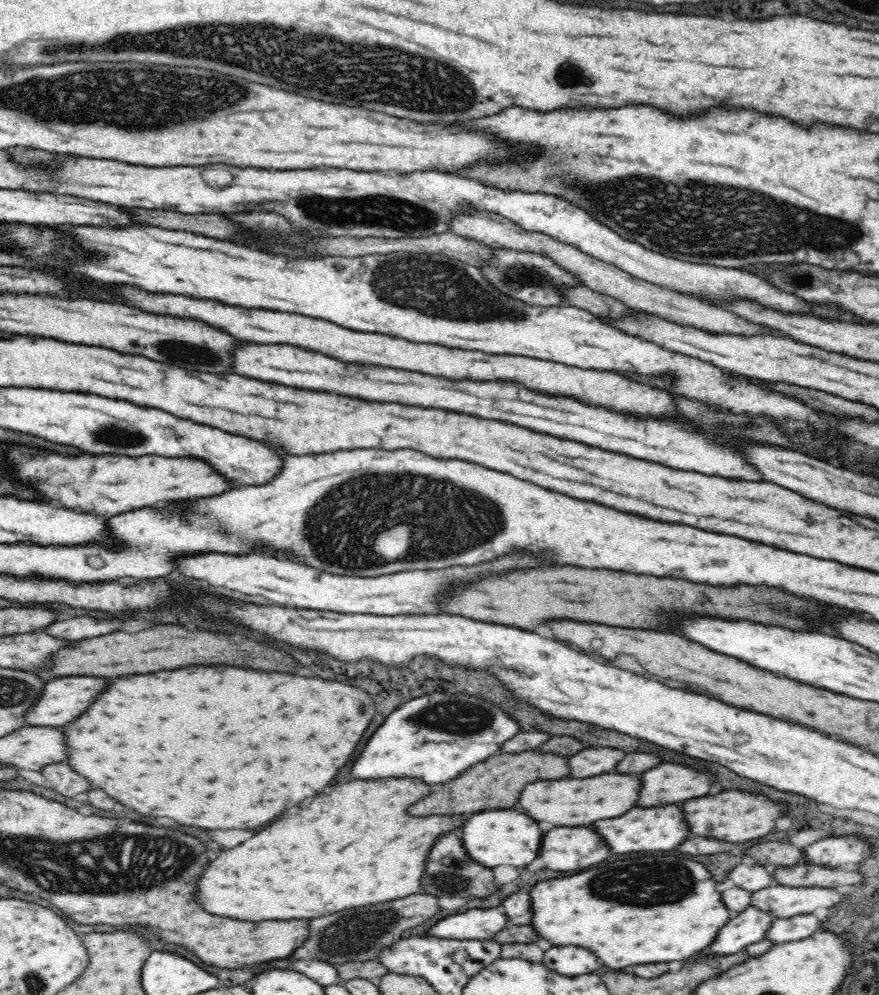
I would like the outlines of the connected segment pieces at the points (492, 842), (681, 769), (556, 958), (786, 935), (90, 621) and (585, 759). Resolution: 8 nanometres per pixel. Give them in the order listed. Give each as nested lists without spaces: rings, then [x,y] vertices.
[[[486,810],[480,814],[470,816],[462,826],[462,842],[472,861],[494,868],[494,866],[526,866],[528,862],[536,860],[540,842],[542,842],[542,830],[538,822],[534,822],[528,814],[516,812],[516,810]]]
[[[660,764],[640,774],[642,790],[636,806],[666,806],[706,796],[712,776],[680,764]]]
[[[560,946],[560,948],[550,948],[543,956],[544,966],[564,977],[575,977],[581,974],[599,973],[602,968],[598,958],[586,950],[586,948],[576,948],[576,946]]]
[[[813,913],[796,915],[792,918],[774,919],[770,928],[766,930],[764,939],[769,940],[772,946],[801,941],[820,930],[820,922],[820,918]]]
[[[80,616],[80,618],[54,621],[52,624],[44,626],[40,631],[59,640],[66,640],[66,638],[68,640],[82,640],[88,636],[114,632],[120,628],[120,624],[122,624],[122,620],[96,620],[96,618]]]
[[[592,747],[584,749],[568,758],[568,768],[572,778],[588,778],[588,776],[598,776],[608,770],[612,770],[622,758],[624,752],[611,747]]]

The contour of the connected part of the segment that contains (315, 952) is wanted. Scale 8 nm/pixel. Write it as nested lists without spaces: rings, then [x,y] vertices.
[[[424,892],[392,900],[376,906],[364,906],[356,910],[344,910],[338,914],[330,914],[324,918],[316,918],[310,922],[310,934],[304,940],[304,948],[309,952],[309,958],[324,961],[331,965],[339,965],[350,961],[374,959],[384,946],[402,939],[402,932],[414,928],[436,914],[437,898]]]

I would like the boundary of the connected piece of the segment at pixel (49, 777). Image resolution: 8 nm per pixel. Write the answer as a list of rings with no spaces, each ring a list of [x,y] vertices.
[[[64,762],[44,766],[40,770],[40,774],[48,783],[48,788],[64,794],[64,796],[76,796],[80,792],[90,790],[90,782],[86,778],[82,778],[80,774],[72,772]]]

